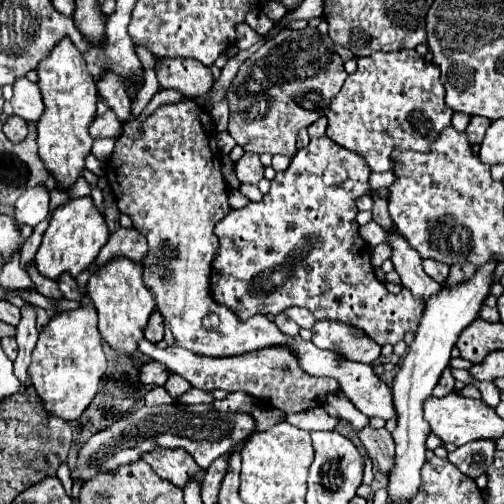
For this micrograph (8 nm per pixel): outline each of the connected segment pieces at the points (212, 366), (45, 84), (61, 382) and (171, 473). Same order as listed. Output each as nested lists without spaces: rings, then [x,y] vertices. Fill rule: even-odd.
[[[142,338],[138,342],[138,352],[142,352],[144,356],[156,362],[164,362],[172,372],[186,378],[194,388],[208,390],[208,392],[212,390],[246,392],[254,396],[256,400],[266,400],[270,406],[282,410],[284,414],[294,414],[294,412],[322,406],[326,402],[328,392],[338,390],[336,382],[332,382],[330,378],[308,378],[308,374],[304,374],[300,366],[296,366],[296,358],[292,358],[292,354],[288,354],[286,350],[276,350],[276,348],[256,350],[252,354],[242,354],[236,358],[210,358],[210,356],[194,354],[176,344],[158,346]]]
[[[68,38],[58,42],[52,54],[42,60],[38,68],[38,88],[44,96],[44,114],[36,124],[38,130],[38,154],[44,168],[54,176],[56,188],[70,190],[74,182],[82,176],[84,160],[92,150],[92,136],[88,134],[88,122],[96,116],[96,84],[86,70],[82,54],[72,46]]]
[[[92,304],[54,316],[44,332],[40,332],[28,368],[32,386],[44,402],[44,410],[68,422],[76,420],[88,408],[104,372],[106,356],[102,352],[102,336],[96,328],[96,308]]]
[[[154,450],[152,454],[146,454],[144,460],[160,478],[170,480],[178,488],[184,488],[190,480],[204,480],[204,470],[186,450]]]

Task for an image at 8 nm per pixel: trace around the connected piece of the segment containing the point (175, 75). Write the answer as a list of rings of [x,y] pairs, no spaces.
[[[160,58],[154,66],[160,88],[174,88],[186,96],[202,96],[212,86],[212,70],[194,58]]]

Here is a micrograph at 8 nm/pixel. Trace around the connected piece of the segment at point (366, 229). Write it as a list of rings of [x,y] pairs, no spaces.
[[[368,222],[366,226],[360,228],[360,236],[364,238],[364,242],[366,242],[368,246],[376,246],[376,244],[380,244],[380,242],[386,240],[388,232],[386,232],[384,228],[380,228],[376,222]]]

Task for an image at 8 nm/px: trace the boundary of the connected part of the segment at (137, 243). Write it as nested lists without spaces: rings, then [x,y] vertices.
[[[120,228],[114,234],[110,234],[108,242],[100,250],[100,254],[98,254],[94,264],[102,266],[110,258],[114,258],[114,256],[124,256],[124,258],[130,258],[130,260],[142,264],[146,254],[148,254],[146,238],[138,230],[134,230],[134,228]]]

